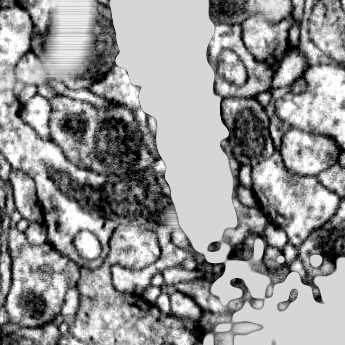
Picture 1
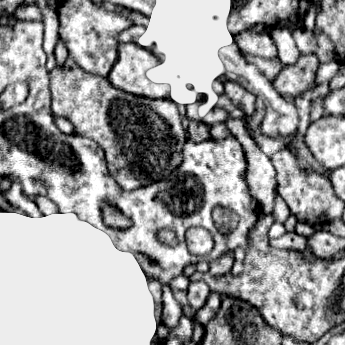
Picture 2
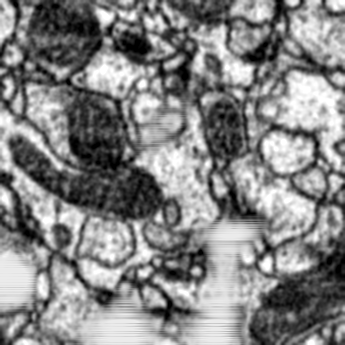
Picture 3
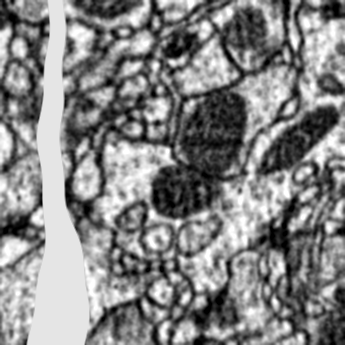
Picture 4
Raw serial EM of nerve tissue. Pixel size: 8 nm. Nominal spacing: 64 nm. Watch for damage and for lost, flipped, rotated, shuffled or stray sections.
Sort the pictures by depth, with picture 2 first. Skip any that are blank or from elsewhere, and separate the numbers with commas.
2, 4, 3, 1

